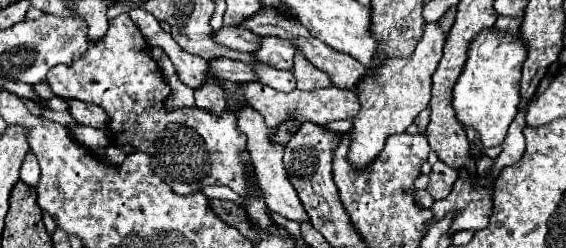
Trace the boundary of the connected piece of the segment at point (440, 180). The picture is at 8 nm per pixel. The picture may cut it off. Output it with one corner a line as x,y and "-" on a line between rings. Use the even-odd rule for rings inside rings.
437,161
437,163
433,165
431,175
429,175
431,181
429,181
427,191
429,191
435,199
445,199
445,197
449,195
451,187
453,187
453,183
457,181
457,177
459,177
459,171
457,171
457,169
445,165
443,161

